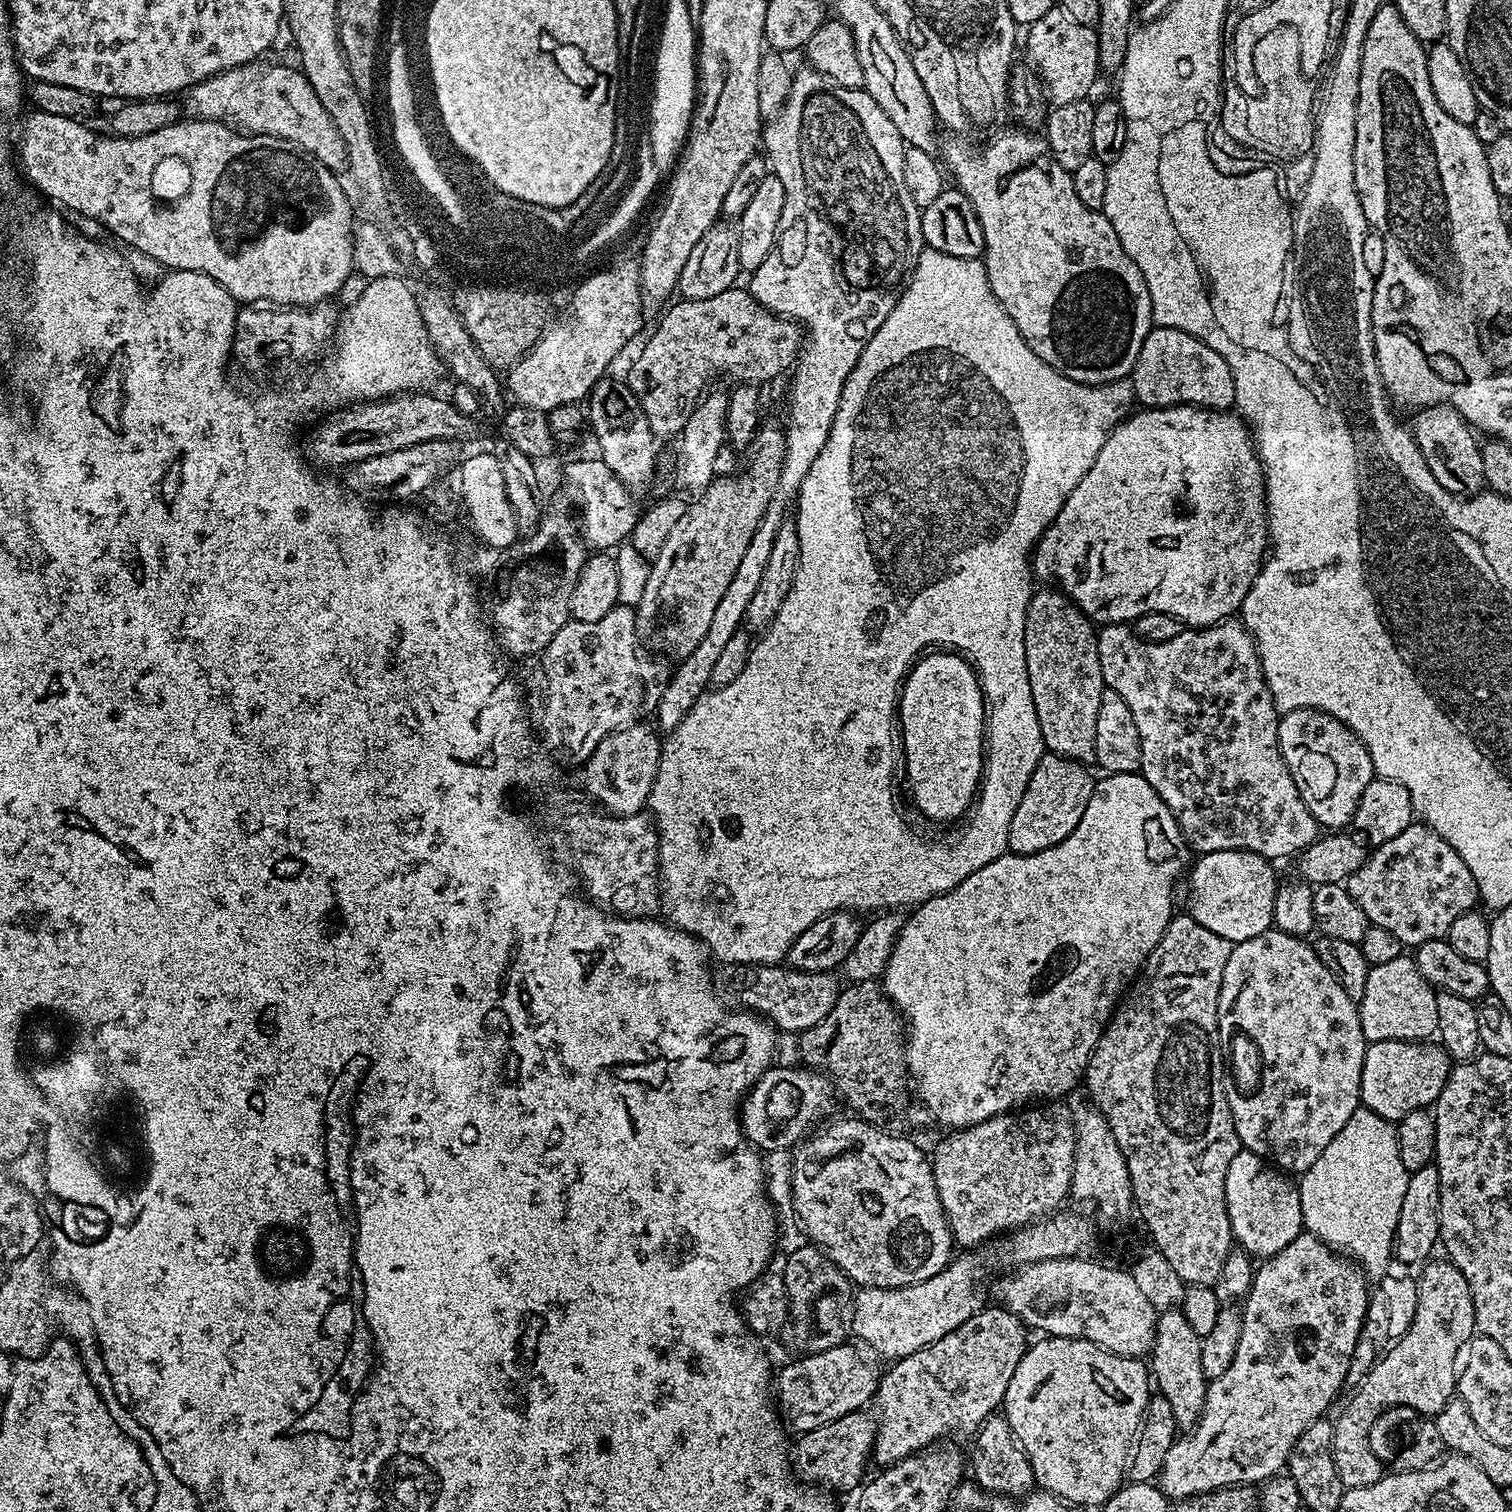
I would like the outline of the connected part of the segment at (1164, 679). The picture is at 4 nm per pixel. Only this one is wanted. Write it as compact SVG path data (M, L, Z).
M1229 618L1218 624L1211 624L1209 628L1183 630L1169 641L1144 640L1128 624L1106 624L1096 634L1098 659L1101 662L1102 678L1106 687L1114 690L1114 694L1119 694L1122 702L1130 706L1130 714L1134 714L1134 726L1138 726L1138 738L1142 746L1139 775L1144 776L1146 782L1150 782L1150 786L1158 794L1158 798L1166 802L1166 806L1178 822L1181 834L1188 842L1189 849L1196 851L1197 848L1197 853L1200 854L1218 850L1242 850L1265 856L1269 862L1276 862L1279 856L1295 857L1310 847L1318 839L1318 825L1310 814L1306 802L1302 802L1298 786L1280 753L1278 746L1280 716L1260 665L1261 659L1256 652L1256 641L1243 623L1235 624L1236 622L1235 619Z

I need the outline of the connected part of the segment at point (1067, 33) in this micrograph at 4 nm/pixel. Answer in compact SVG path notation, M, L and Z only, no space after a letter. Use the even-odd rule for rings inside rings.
M1057 6L1042 14L1042 18L1031 24L1027 32L1031 67L1038 73L1047 99L1053 105L1089 99L1093 95L1091 92L1096 84L1096 75L1102 72L1095 27L1078 22L1065 8Z

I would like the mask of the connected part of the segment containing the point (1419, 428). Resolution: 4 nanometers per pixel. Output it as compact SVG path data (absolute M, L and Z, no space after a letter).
M1436 404L1432 408L1421 408L1410 423L1412 439L1415 440L1430 474L1438 478L1438 486L1448 492L1463 494L1465 497L1479 496L1485 487L1481 441L1477 433L1464 421L1462 414L1449 404Z

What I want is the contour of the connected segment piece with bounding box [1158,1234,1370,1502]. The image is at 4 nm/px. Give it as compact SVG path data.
M1311 1234L1298 1235L1285 1249L1265 1259L1255 1269L1252 1289L1248 1291L1248 1298L1242 1304L1242 1338L1238 1338L1238 1350L1234 1354L1234 1362L1230 1362L1230 1370L1226 1370L1226 1374L1222 1374L1218 1379L1209 1383L1204 1409L1194 1431L1177 1438L1164 1456L1164 1465L1158 1477L1158 1487L1169 1501L1175 1502L1191 1496L1201 1496L1204 1492L1215 1492L1218 1488L1256 1486L1285 1471L1288 1455L1294 1442L1298 1440L1298 1434L1302 1434L1306 1426L1321 1419L1327 1413L1324 1411L1331 1406L1332 1399L1339 1394L1340 1387L1345 1387L1354 1346L1358 1342L1364 1325L1369 1295L1370 1284L1363 1271L1353 1261L1333 1252L1327 1244L1323 1244L1317 1236Z

